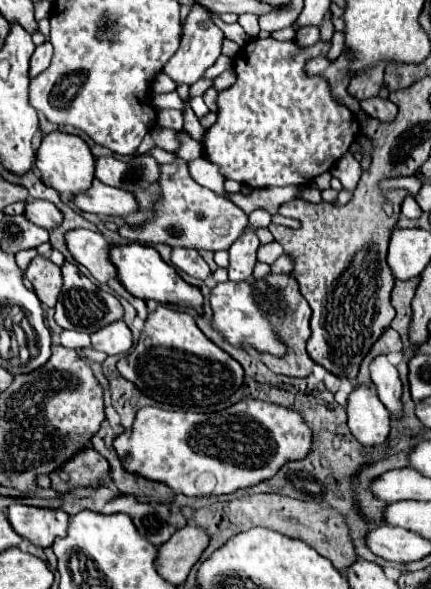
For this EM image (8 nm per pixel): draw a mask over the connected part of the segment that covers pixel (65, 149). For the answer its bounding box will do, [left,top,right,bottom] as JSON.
[36,130,96,196]

